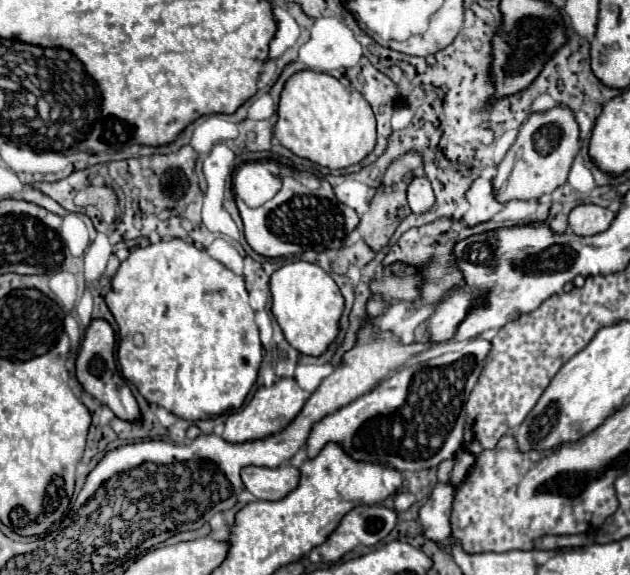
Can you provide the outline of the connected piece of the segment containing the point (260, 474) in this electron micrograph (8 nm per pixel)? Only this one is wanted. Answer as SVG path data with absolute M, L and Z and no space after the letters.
M245 467L241 471L245 489L251 491L257 499L279 501L287 497L299 485L299 469L297 467Z

